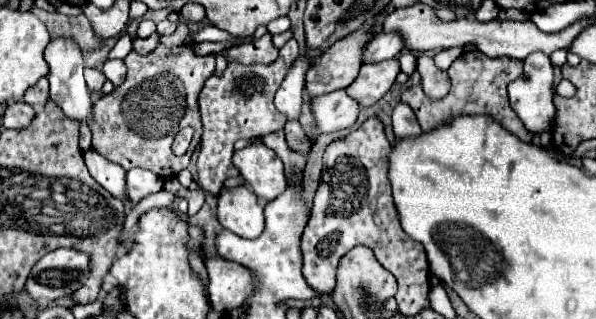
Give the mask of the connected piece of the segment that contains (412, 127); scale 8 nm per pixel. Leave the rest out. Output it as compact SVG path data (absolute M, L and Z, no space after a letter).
M399 103L393 109L393 131L397 135L397 139L407 139L407 137L419 137L423 131L419 127L419 123L415 121L415 113L409 105Z

